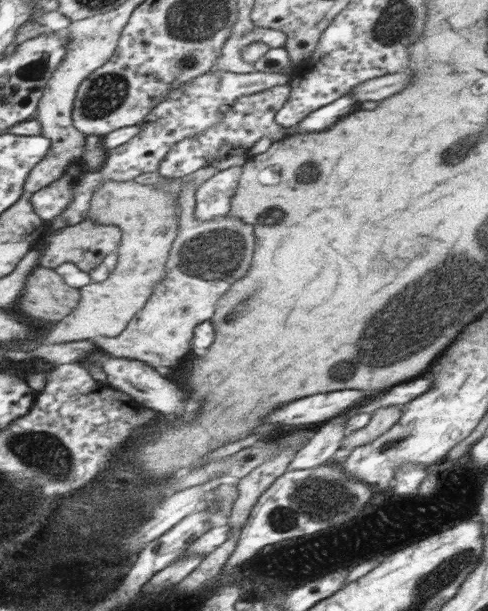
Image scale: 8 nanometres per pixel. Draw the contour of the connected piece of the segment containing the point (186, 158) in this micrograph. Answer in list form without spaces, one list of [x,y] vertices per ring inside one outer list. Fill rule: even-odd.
[[[276,86],[276,88],[264,90],[254,96],[238,98],[230,108],[226,108],[220,114],[222,122],[218,122],[216,128],[212,128],[204,134],[198,134],[196,138],[186,138],[184,142],[178,142],[168,152],[168,156],[160,162],[158,174],[166,180],[184,178],[200,168],[206,168],[218,156],[234,156],[234,154],[242,154],[242,152],[246,154],[246,150],[252,148],[264,136],[270,136],[270,142],[280,142],[284,138],[284,132],[282,132],[284,128],[274,124],[274,114],[286,104],[288,96],[290,96],[290,86]]]

